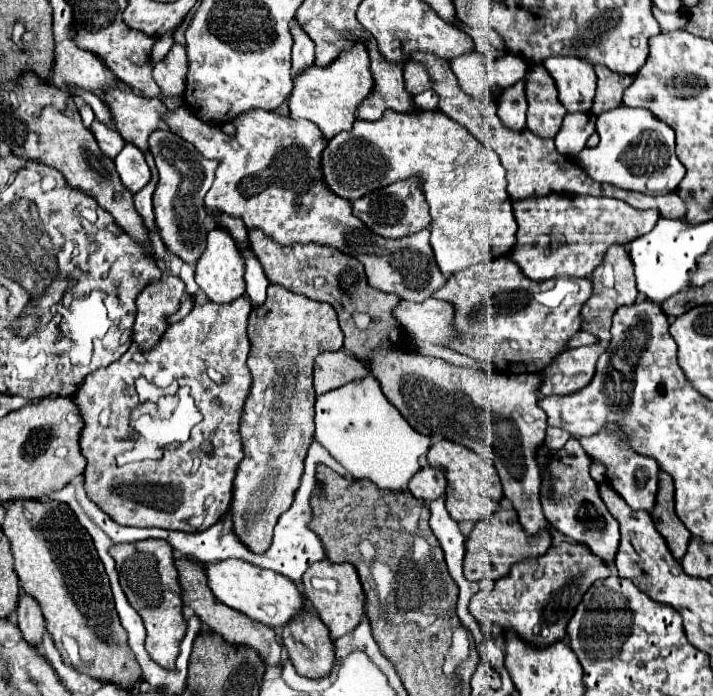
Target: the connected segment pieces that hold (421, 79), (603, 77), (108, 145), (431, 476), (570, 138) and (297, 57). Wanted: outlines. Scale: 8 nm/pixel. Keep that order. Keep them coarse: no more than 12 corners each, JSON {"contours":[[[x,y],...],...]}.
{"contours":[[[420,61],[404,65],[406,91],[416,93],[434,87],[426,65]],[[602,65],[592,113],[622,105],[622,93],[632,77],[614,73]],[[92,123],[92,133],[100,149],[110,159],[124,147],[114,129]],[[422,467],[408,485],[416,499],[434,501],[446,495],[440,469]],[[568,113],[554,137],[560,155],[578,155],[594,133],[594,115]],[[292,21],[292,75],[314,63],[314,41]]]}

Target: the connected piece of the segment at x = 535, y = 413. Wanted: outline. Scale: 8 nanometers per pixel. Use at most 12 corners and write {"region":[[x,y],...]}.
{"region":[[372,351],[412,429],[494,463],[534,535],[546,413],[536,373]]}

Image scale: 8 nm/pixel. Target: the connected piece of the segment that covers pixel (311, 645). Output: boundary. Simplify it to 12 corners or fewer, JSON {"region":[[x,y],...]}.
{"region":[[314,611],[282,633],[302,677],[336,667],[334,639]]}

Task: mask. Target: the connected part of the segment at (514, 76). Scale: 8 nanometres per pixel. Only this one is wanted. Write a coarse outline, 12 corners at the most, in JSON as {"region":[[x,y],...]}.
{"region":[[518,55],[496,61],[496,80],[503,89],[522,80],[528,70]]}

